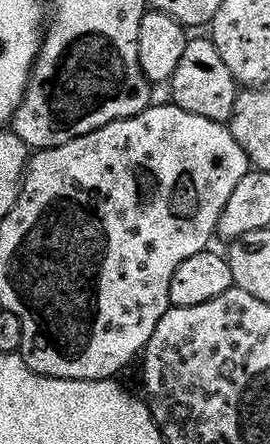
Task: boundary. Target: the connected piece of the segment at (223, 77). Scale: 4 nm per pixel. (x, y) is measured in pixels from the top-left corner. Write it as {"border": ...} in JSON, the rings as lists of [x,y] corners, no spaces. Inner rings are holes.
{"border":[[[190,39],[179,64],[167,80],[173,96],[172,103],[191,114],[199,114],[203,118],[228,121],[233,114],[233,107],[239,95],[239,87],[231,70],[227,70],[227,62],[219,54],[212,39]]]}

